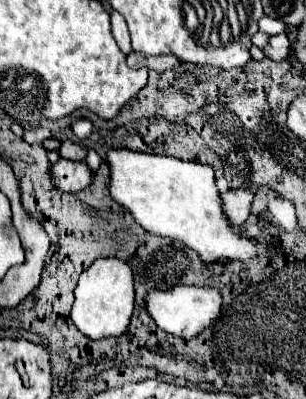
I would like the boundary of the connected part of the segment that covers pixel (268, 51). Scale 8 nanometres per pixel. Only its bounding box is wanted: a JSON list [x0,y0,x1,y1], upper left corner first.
[263,34,289,62]

